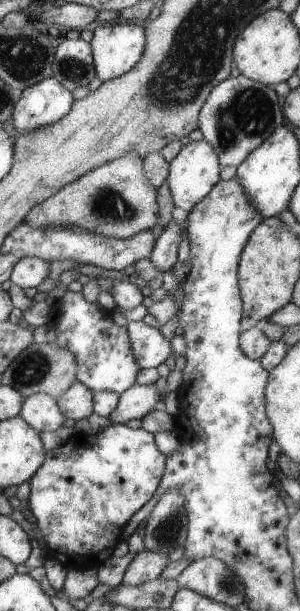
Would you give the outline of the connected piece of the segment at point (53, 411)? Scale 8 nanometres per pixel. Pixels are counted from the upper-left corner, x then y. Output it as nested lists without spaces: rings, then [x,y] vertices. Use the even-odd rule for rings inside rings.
[[[38,392],[25,398],[19,415],[39,432],[57,430],[63,425],[66,418],[60,411],[57,398],[44,392]]]

